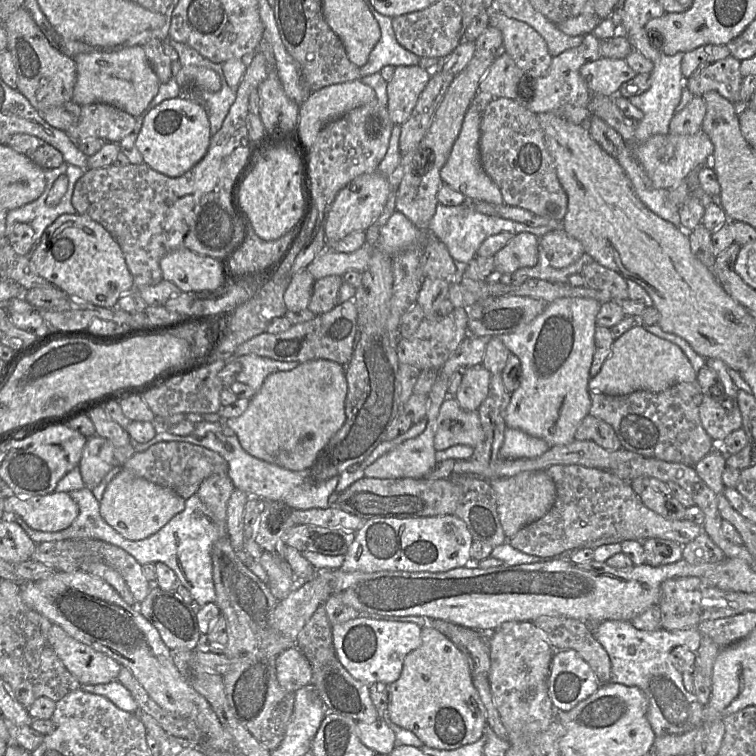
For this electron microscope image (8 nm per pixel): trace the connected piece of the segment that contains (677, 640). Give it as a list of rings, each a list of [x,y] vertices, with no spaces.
[[[607,620],[591,628],[611,662],[611,681],[639,688],[647,698],[647,719],[656,737],[678,735],[696,728],[703,720],[703,706],[683,684],[683,676],[672,664],[670,652],[677,646],[697,652],[702,634],[697,628],[668,631],[636,629],[630,621]]]

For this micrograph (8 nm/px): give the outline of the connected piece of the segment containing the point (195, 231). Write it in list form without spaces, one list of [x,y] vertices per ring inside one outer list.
[[[261,52],[253,53],[253,55],[248,57],[248,59],[244,62],[247,65],[245,74],[236,91],[236,99],[232,104],[232,106],[230,107],[229,112],[226,118],[224,119],[220,130],[211,137],[208,151],[205,154],[205,156],[202,158],[202,160],[200,160],[193,168],[191,168],[184,175],[180,177],[169,177],[155,171],[145,163],[128,164],[126,166],[111,165],[108,167],[86,170],[84,175],[77,181],[75,185],[72,201],[71,201],[74,208],[77,210],[78,214],[88,216],[94,221],[100,223],[117,241],[117,243],[119,244],[119,246],[123,251],[127,267],[134,279],[134,288],[145,288],[147,286],[155,286],[163,280],[160,261],[170,251],[184,248],[199,255],[209,256],[215,259],[225,261],[240,246],[240,244],[243,242],[246,236],[246,223],[241,217],[240,210],[236,205],[235,194],[236,194],[238,181],[246,167],[250,149],[251,149],[251,145],[248,137],[248,129],[247,129],[247,117],[250,113],[249,96],[251,92],[255,89],[258,89],[260,84],[267,78],[268,68],[267,68],[267,60],[264,54]]]

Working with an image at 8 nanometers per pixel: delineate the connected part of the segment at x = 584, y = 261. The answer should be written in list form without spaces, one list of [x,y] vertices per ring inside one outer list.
[[[539,245],[539,259],[534,267],[523,267],[516,270],[517,275],[526,276],[528,279],[544,280],[550,283],[566,284],[569,276],[581,274],[582,268],[592,263],[594,260],[591,256],[584,253],[576,262],[562,269],[555,269],[550,266],[544,250]]]

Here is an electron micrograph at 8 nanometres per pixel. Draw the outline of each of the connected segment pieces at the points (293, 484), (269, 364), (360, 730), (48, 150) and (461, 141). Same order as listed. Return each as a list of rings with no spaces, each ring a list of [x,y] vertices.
[[[221,431],[208,433],[204,438],[197,439],[194,436],[184,436],[188,443],[195,444],[214,452],[217,452],[228,462],[228,477],[235,489],[244,491],[249,497],[259,497],[266,501],[284,502],[292,509],[307,510],[311,508],[328,508],[336,502],[338,496],[357,480],[364,478],[364,469],[358,469],[354,474],[347,469],[340,474],[337,487],[330,496],[325,488],[325,483],[315,484],[310,482],[310,468],[301,471],[291,471],[275,464],[260,460],[247,453],[241,446],[236,435],[227,437]]]
[[[248,354],[239,357],[233,356],[232,359],[228,360],[236,360],[242,365],[242,370],[236,375],[236,381],[249,385],[255,393],[260,390],[266,377],[274,372],[292,370],[293,362],[295,362],[274,360],[256,354]]]
[[[381,718],[373,722],[358,721],[357,735],[366,747],[376,754],[389,755],[395,748],[395,734]]]
[[[14,134],[6,143],[43,169],[58,168],[64,162],[62,153],[42,139],[28,134]]]
[[[474,101],[469,106],[457,139],[455,140],[449,158],[440,171],[444,185],[461,192],[467,201],[483,201],[493,205],[503,204],[499,187],[492,181],[483,169],[480,158],[480,124],[482,113]]]

